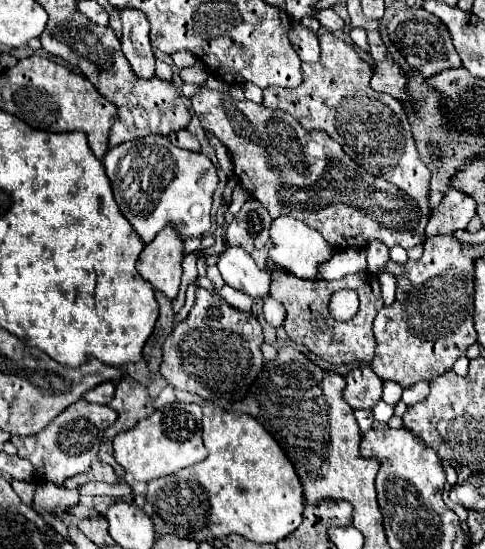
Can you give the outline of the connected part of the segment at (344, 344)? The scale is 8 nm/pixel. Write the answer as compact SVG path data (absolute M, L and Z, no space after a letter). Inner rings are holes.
M275 271L269 291L271 291L271 297L277 299L287 311L283 329L293 343L305 345L311 353L319 355L321 359L333 365L351 363L351 361L371 363L377 347L377 341L373 337L373 321L381 311L381 307L385 305L381 297L381 289L375 289L373 283L375 283L375 277L369 271L347 275L339 281L305 281L305 279L295 279L295 275L291 275L289 271ZM339 289L355 289L361 301L359 313L345 323L333 321L327 311L329 297Z

